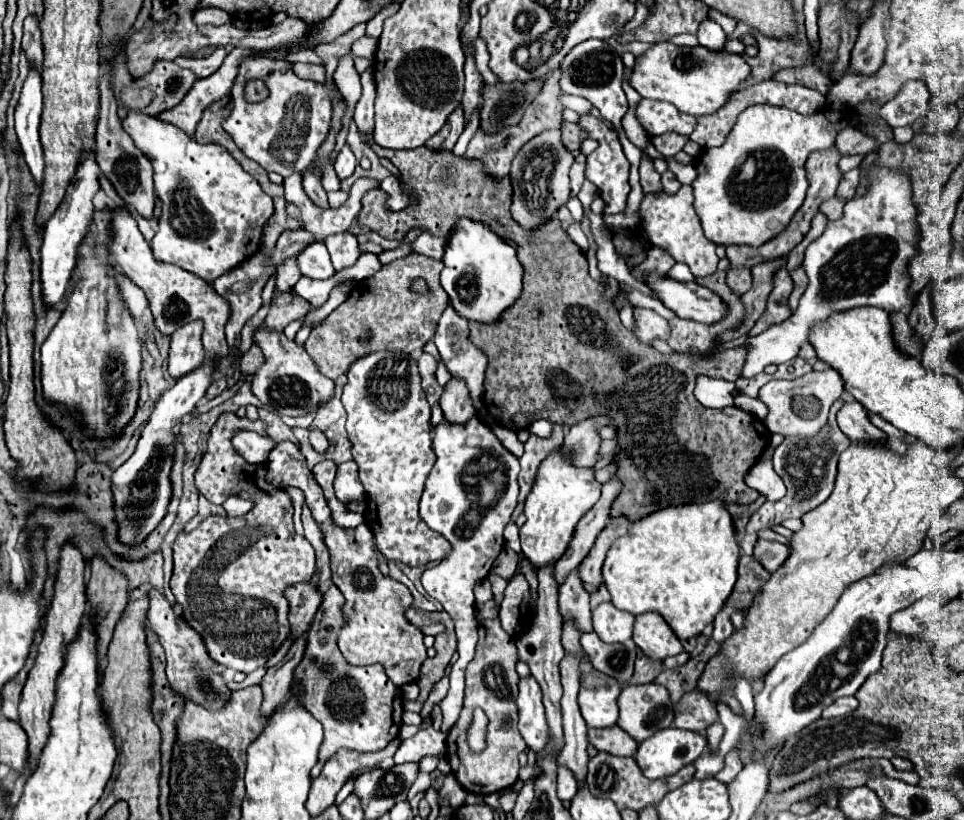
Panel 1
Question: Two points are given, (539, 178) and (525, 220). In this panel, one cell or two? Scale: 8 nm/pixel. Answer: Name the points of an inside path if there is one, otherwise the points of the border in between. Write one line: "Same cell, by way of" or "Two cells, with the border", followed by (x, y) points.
Same cell, by way of (541, 203)

